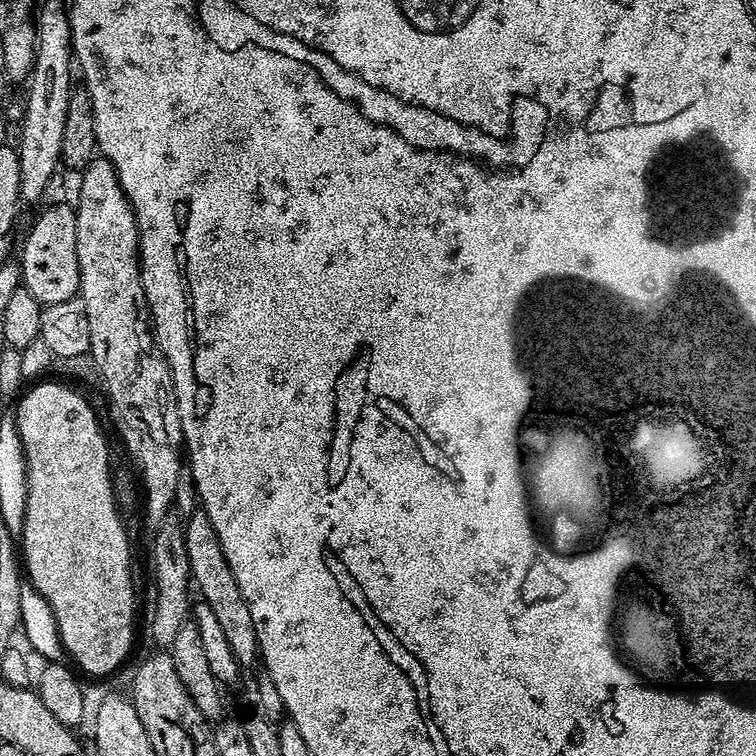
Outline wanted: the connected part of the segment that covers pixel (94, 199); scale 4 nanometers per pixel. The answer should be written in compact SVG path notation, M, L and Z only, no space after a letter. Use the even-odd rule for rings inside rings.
M94 158L82 170L82 186L75 193L76 229L78 238L78 270L80 271L79 300L86 306L90 318L90 354L100 371L99 379L106 389L110 405L110 419L120 431L127 455L136 459L139 479L142 481L142 516L156 530L170 514L175 502L177 479L182 465L184 435L180 429L180 415L174 394L170 366L156 345L148 303L140 281L140 231L136 215L118 182L118 174L110 161Z

